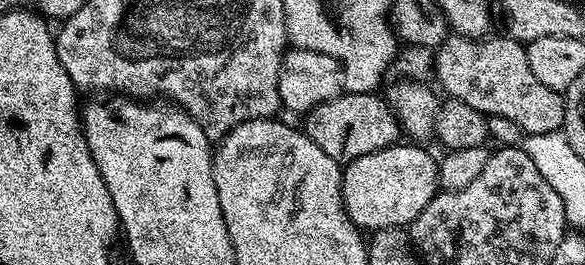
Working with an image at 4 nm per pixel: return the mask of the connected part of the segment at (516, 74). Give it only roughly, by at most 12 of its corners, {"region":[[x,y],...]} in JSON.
{"region":[[450,35],[435,81],[522,134],[556,133],[564,96],[522,42]]}

